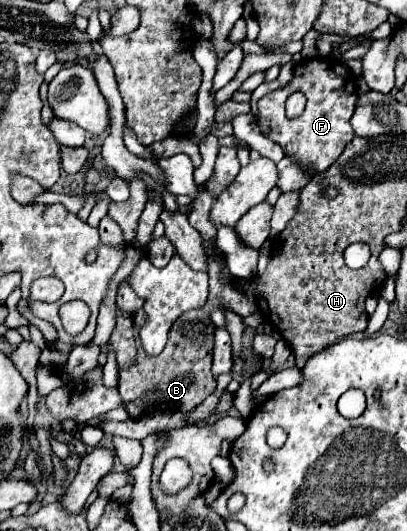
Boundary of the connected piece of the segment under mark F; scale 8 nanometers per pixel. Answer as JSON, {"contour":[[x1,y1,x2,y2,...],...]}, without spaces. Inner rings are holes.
{"contour":[[333,57,301,61,295,67,293,79,285,89,273,91,257,101,257,125,261,133,281,145,285,155,299,163,309,175,327,171,343,153,345,145,355,137,349,119,355,113,357,87,353,85,353,77,347,75,347,69],[295,91,301,91,307,97,307,105,301,117,289,119,285,115,285,101]]}

